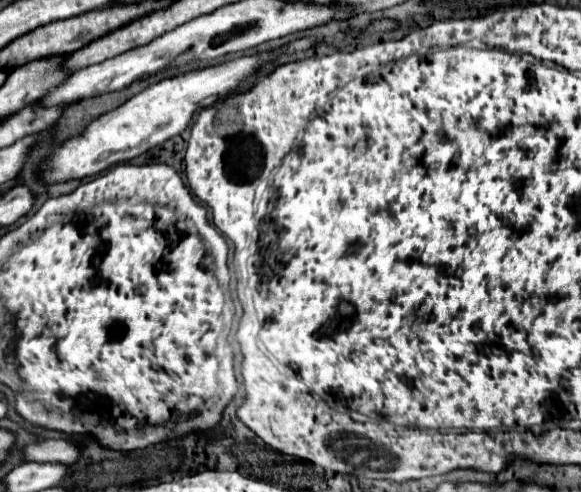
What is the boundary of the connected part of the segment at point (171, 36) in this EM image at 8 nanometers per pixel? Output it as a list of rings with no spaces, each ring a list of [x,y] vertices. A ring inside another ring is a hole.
[[[180,25],[178,29],[172,29],[170,33],[164,33],[164,35],[156,37],[156,41],[150,41],[148,45],[130,49],[130,51],[122,53],[120,57],[114,57],[114,59],[108,59],[104,63],[98,63],[98,65],[88,67],[88,69],[80,69],[80,71],[72,73],[60,85],[52,87],[46,95],[42,95],[36,101],[36,105],[42,107],[42,109],[64,107],[64,105],[72,105],[76,101],[82,101],[82,99],[88,99],[88,97],[94,97],[94,95],[100,95],[100,93],[120,91],[120,89],[128,87],[140,75],[154,73],[154,71],[162,69],[164,65],[168,65],[168,61],[172,61],[172,57],[178,57],[180,53],[184,53],[184,49],[188,49],[188,45],[192,45],[192,37],[196,37],[196,27]]]

